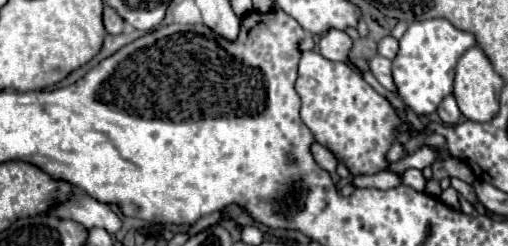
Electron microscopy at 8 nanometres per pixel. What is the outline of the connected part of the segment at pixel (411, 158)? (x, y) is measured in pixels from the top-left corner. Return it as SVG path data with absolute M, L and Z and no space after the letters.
M423 146L414 154L409 155L399 161L390 163L388 171L397 175L401 175L409 168L423 170L425 167L431 166L435 162L435 152L430 146Z

